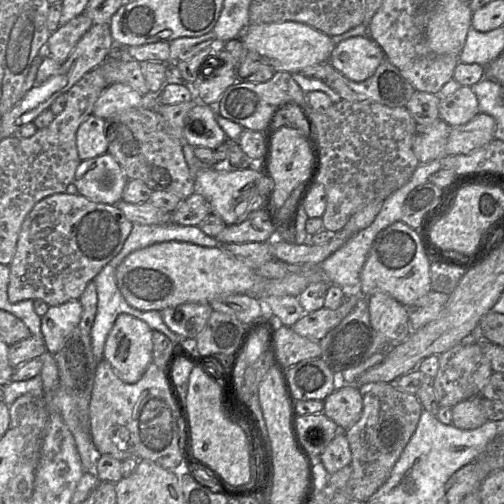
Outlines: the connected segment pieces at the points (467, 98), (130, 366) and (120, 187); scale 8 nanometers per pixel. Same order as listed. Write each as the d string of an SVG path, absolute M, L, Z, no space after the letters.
M460 86L448 97L441 97L439 118L450 126L463 125L479 113L478 99L468 86Z
M122 313L109 332L103 357L125 383L138 382L153 362L152 329L144 321Z
M106 152L81 161L72 183L80 195L95 202L116 205L122 200L128 180L120 164Z

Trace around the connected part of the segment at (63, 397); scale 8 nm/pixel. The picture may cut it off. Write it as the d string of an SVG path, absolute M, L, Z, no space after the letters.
M47 350L41 356L42 369L32 379L24 381L11 381L3 387L4 402L10 406L20 396L43 390L49 412L59 412L65 424L73 434L85 472L95 473L97 460L100 456L90 434L90 397L79 397L69 389L63 387L59 380L59 370L54 356Z

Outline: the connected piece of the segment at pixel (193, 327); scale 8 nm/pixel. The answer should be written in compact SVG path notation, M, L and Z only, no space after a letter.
M184 303L160 311L167 327L182 339L196 338L214 310L209 303Z

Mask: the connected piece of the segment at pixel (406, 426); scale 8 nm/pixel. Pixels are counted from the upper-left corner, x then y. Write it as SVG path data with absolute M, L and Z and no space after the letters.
M374 383L363 391L361 417L345 431L352 453L352 474L342 489L348 498L367 503L385 483L415 432L422 410L416 395L399 390L395 383Z

